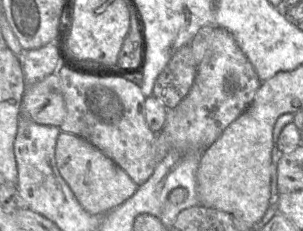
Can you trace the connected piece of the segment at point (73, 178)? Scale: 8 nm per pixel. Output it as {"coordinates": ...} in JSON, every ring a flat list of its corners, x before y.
{"coordinates":[[60,131,55,149,59,173,73,191,81,206,91,214,113,209,130,198,138,185,104,152,86,139]]}

